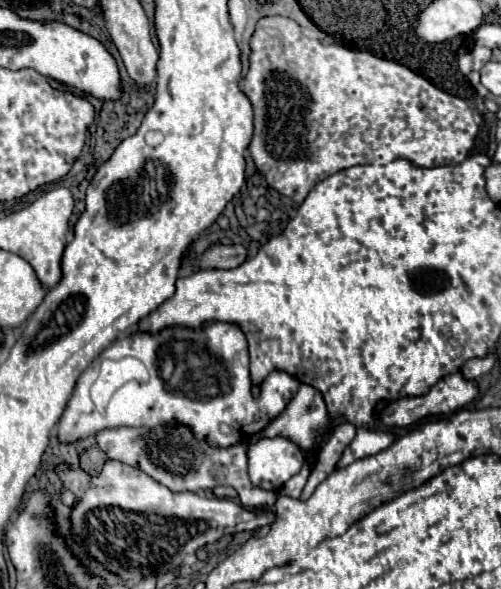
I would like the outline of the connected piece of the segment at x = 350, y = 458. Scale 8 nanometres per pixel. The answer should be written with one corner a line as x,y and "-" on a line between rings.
360,428
356,438
346,446
346,450
344,450
344,454
342,454
340,462
338,462
338,468
344,468
344,466
352,464
358,458
366,458
366,456
372,456
372,454
378,454
380,450
388,448
392,442
394,442
392,434
372,432
372,430

